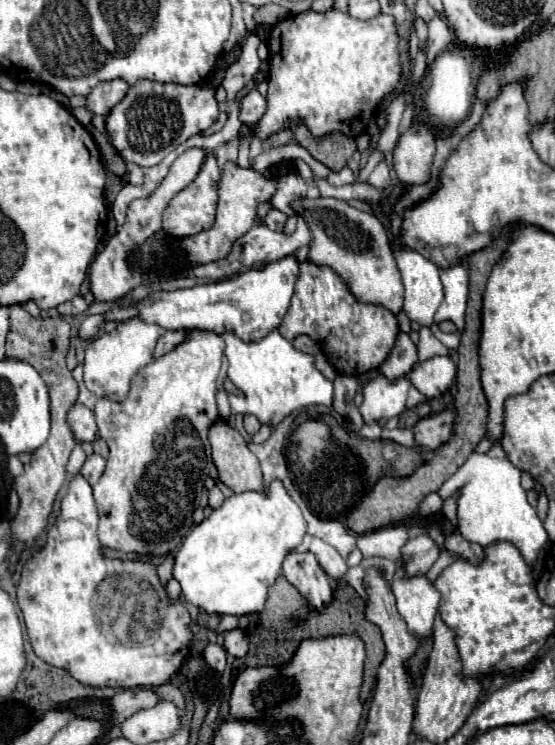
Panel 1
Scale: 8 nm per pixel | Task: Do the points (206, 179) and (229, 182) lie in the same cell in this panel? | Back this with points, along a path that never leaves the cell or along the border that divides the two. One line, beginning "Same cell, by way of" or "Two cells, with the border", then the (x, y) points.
Two cells, with the border (176, 239), (196, 235), (196, 233), (200, 233), (200, 231), (212, 226), (216, 216), (217, 188), (221, 172)

